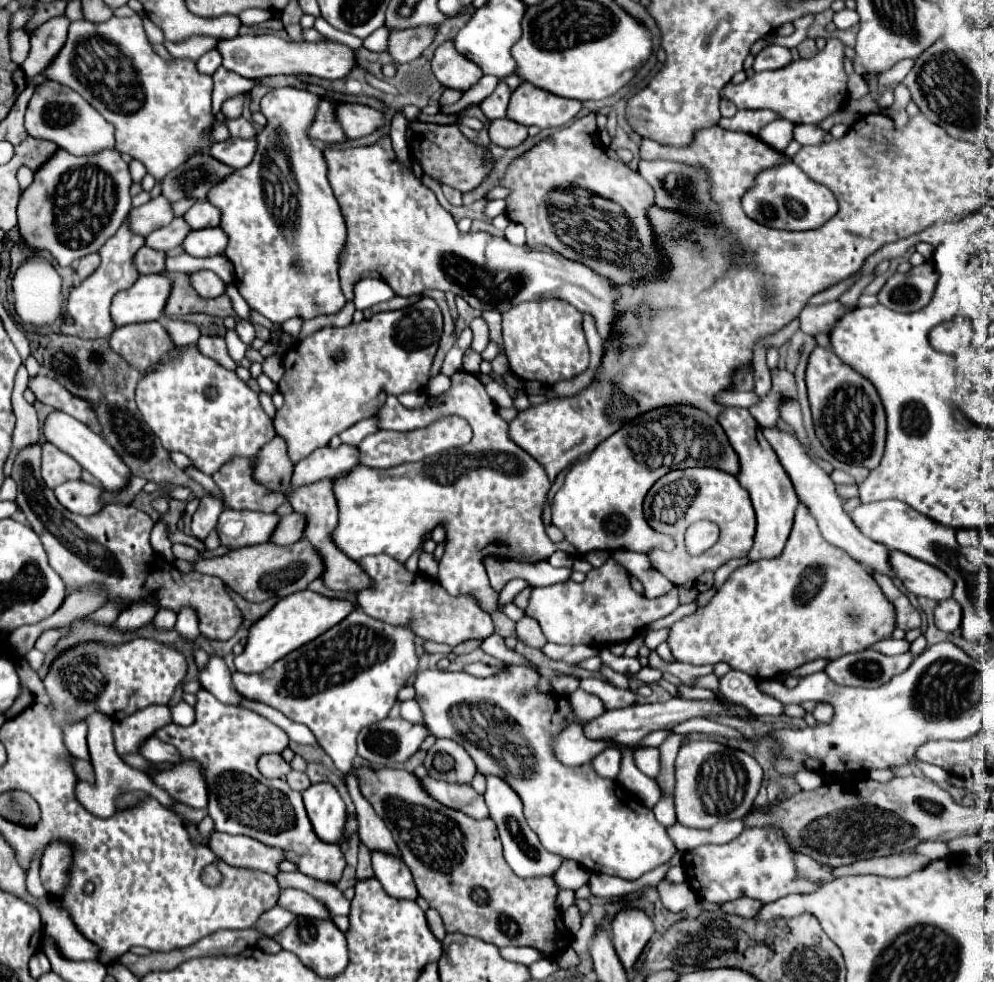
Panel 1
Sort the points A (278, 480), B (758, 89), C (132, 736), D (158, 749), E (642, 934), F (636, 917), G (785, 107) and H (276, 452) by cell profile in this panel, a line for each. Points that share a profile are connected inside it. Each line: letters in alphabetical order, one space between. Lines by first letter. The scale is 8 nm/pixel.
A H
B G
C
D
E F

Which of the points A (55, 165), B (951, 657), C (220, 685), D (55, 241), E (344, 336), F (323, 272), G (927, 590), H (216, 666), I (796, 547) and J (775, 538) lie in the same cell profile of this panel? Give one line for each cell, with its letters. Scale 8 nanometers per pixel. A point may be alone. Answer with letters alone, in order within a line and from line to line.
A D
B
C H
E
F
G
I
J

